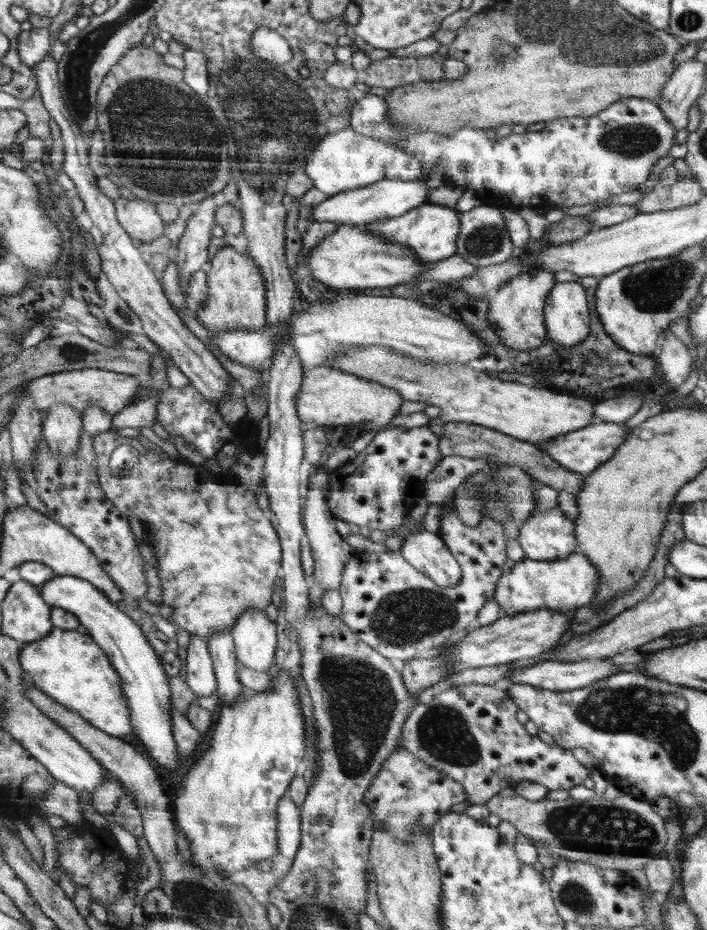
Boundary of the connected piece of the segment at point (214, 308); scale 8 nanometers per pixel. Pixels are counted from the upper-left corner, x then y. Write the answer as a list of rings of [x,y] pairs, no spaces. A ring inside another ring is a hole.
[[[224,245],[206,270],[209,272],[209,295],[206,305],[202,305],[195,314],[198,322],[212,332],[228,330],[261,330],[268,323],[268,304],[265,277],[256,260],[248,254],[237,252],[231,245]]]

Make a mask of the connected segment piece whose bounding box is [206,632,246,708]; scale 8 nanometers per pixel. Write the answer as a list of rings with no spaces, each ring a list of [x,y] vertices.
[[[218,632],[214,638],[210,636],[206,641],[207,650],[213,660],[213,667],[217,678],[216,694],[221,700],[221,708],[228,704],[236,704],[235,700],[246,695],[241,688],[241,681],[237,677],[238,662],[236,646],[233,644],[232,634]]]

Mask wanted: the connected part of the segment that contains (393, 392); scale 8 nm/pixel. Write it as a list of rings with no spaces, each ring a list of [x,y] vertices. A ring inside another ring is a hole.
[[[322,365],[304,370],[296,408],[301,422],[315,422],[319,427],[361,423],[365,430],[379,430],[398,416],[403,401],[397,389],[358,379],[339,368]]]

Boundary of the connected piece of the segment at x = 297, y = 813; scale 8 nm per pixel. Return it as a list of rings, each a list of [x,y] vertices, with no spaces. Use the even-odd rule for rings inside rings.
[[[287,794],[277,803],[280,814],[280,842],[277,844],[278,853],[295,860],[301,845],[301,809]]]

